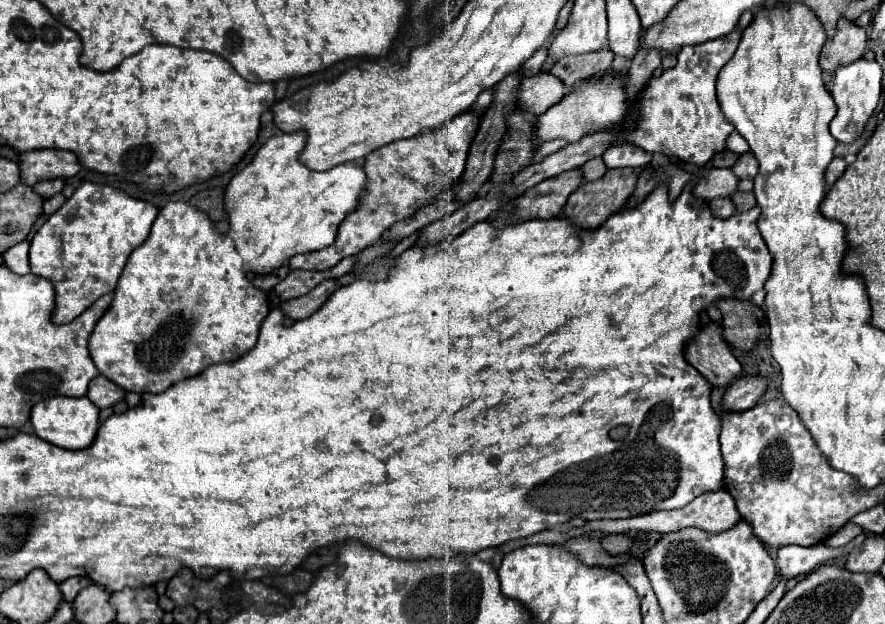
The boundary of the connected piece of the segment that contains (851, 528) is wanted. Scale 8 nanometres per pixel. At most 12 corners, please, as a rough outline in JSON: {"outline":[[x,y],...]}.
{"outline":[[852,522],[828,537],[824,544],[838,548],[863,532]]}

